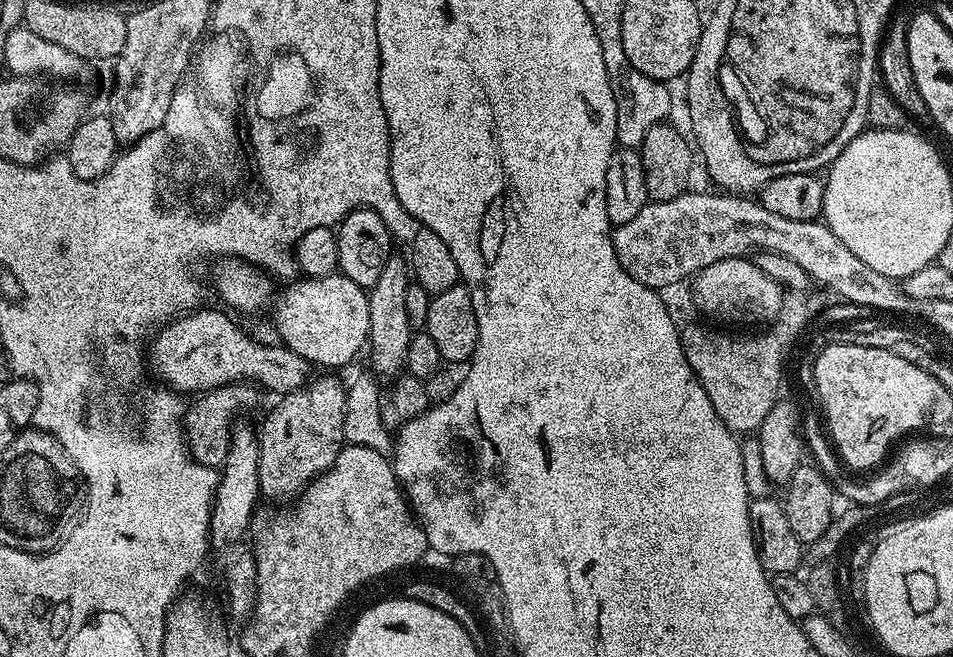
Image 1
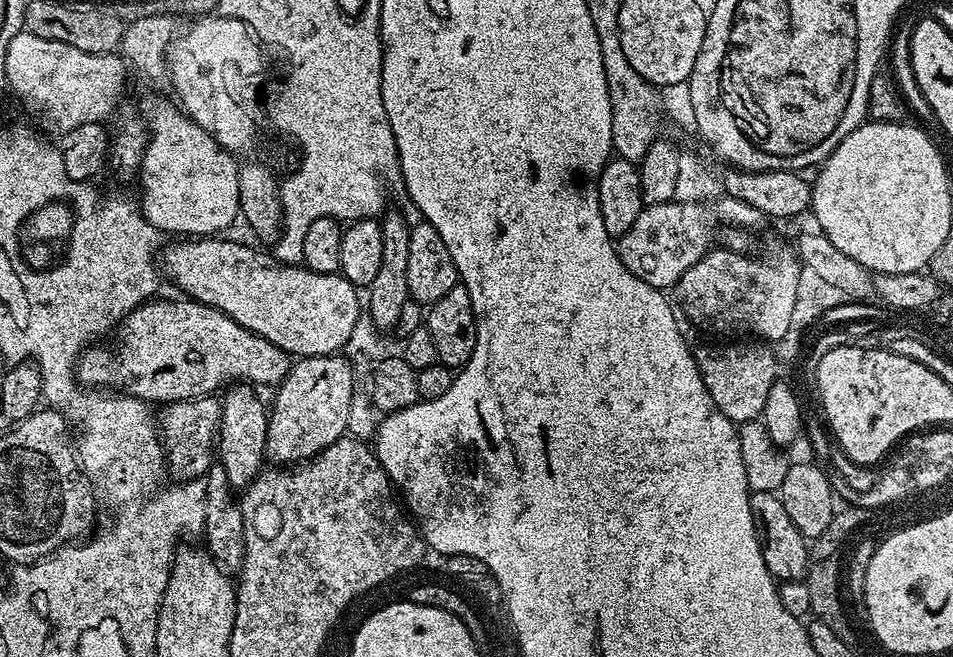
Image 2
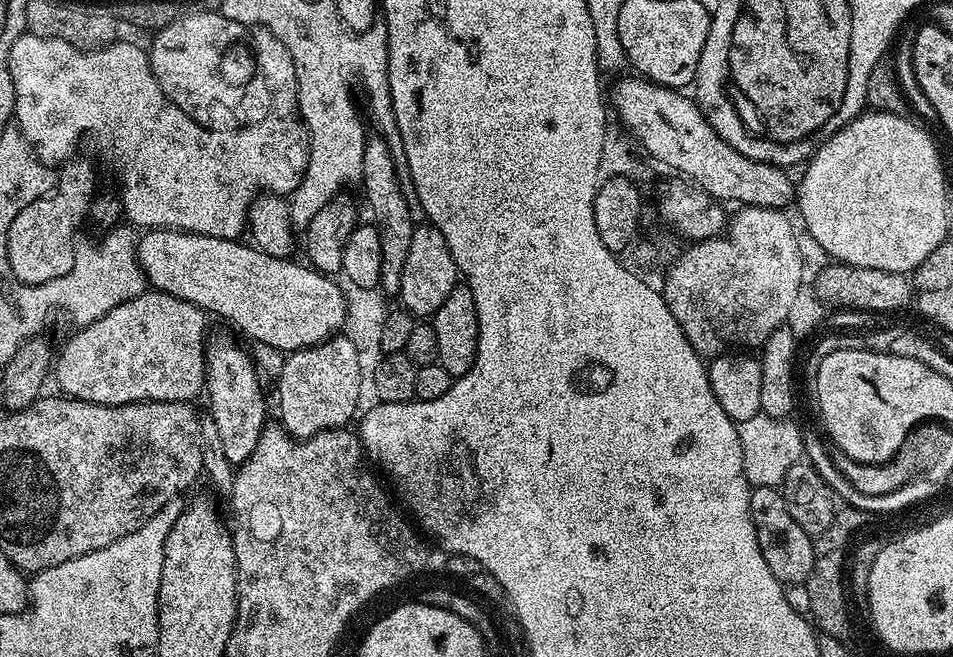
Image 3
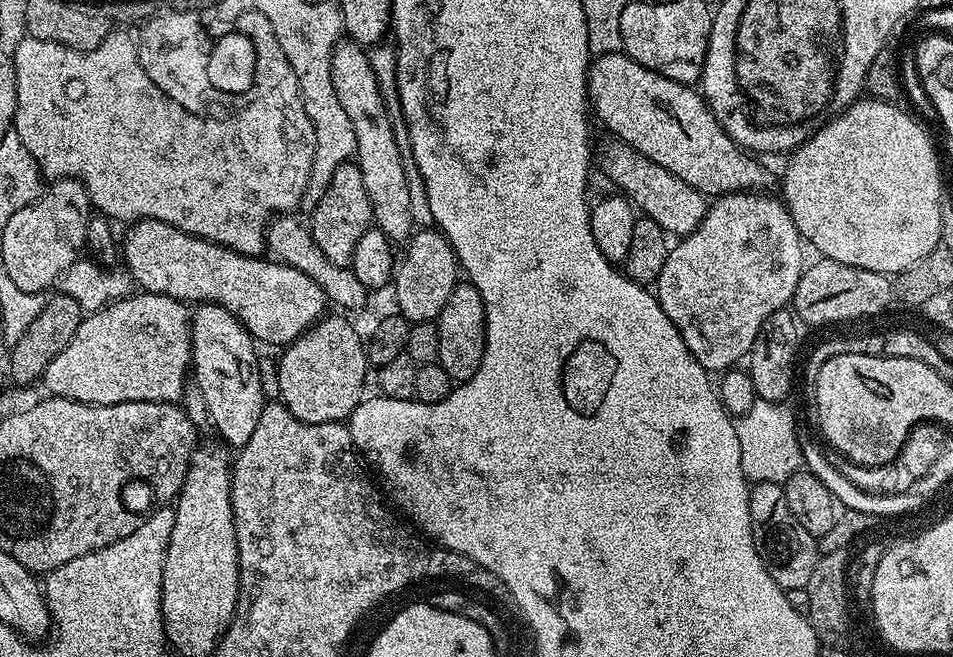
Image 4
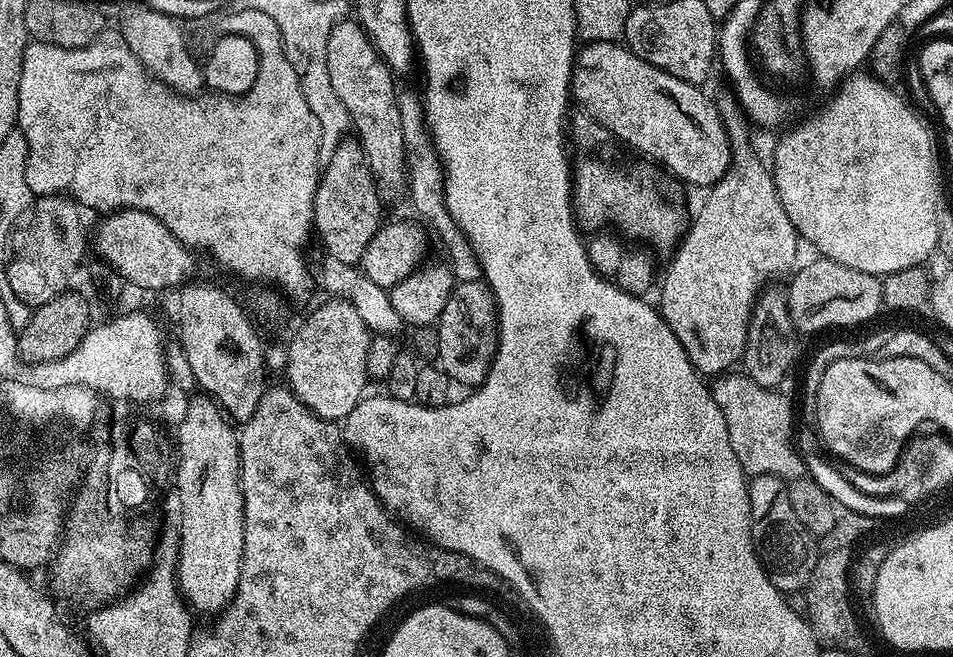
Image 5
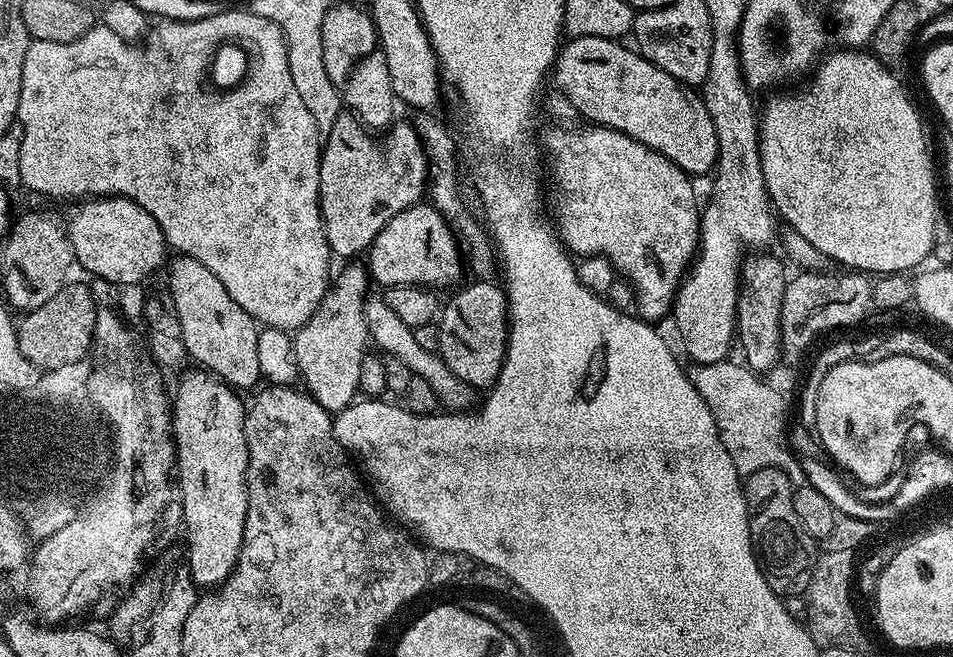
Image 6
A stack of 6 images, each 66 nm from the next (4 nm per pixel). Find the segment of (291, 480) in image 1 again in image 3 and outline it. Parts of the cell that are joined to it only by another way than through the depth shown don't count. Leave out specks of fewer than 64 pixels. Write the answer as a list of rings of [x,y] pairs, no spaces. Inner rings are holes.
[[[345,334],[331,336],[321,344],[303,348],[291,353],[280,368],[280,417],[279,423],[298,440],[309,440],[320,432],[331,428],[345,427],[352,415],[357,415],[359,400],[359,366],[358,352],[353,342]]]

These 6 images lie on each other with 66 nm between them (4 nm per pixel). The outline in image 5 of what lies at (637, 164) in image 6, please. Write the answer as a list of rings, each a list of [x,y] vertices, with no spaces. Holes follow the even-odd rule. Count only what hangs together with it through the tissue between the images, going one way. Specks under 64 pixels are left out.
[[[584,160],[575,165],[572,177],[572,211],[585,229],[615,226],[621,237],[629,241],[638,240],[634,242],[643,242],[653,249],[671,249],[681,239],[686,228],[686,216],[684,220],[683,214],[670,201],[663,200],[648,185],[646,177],[627,176],[600,160]]]

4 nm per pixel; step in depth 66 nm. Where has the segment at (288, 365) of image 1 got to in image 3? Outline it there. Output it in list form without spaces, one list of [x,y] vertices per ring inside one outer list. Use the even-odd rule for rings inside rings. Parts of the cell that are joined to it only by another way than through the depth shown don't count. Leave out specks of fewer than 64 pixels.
[[[146,290],[142,294],[138,294],[134,298],[122,302],[118,306],[114,306],[114,310],[110,310],[110,314],[106,314],[94,322],[75,329],[76,333],[69,338],[61,352],[59,349],[58,355],[54,360],[54,380],[56,376],[56,384],[60,387],[57,389],[71,399],[85,400],[91,404],[143,404],[150,400],[165,400],[166,402],[174,402],[175,400],[183,400],[185,402],[195,401],[195,396],[198,395],[199,392],[201,395],[202,389],[205,387],[204,353],[210,339],[208,320],[210,321],[209,313],[205,312],[203,308],[194,306],[182,298],[174,298],[174,294]]]

